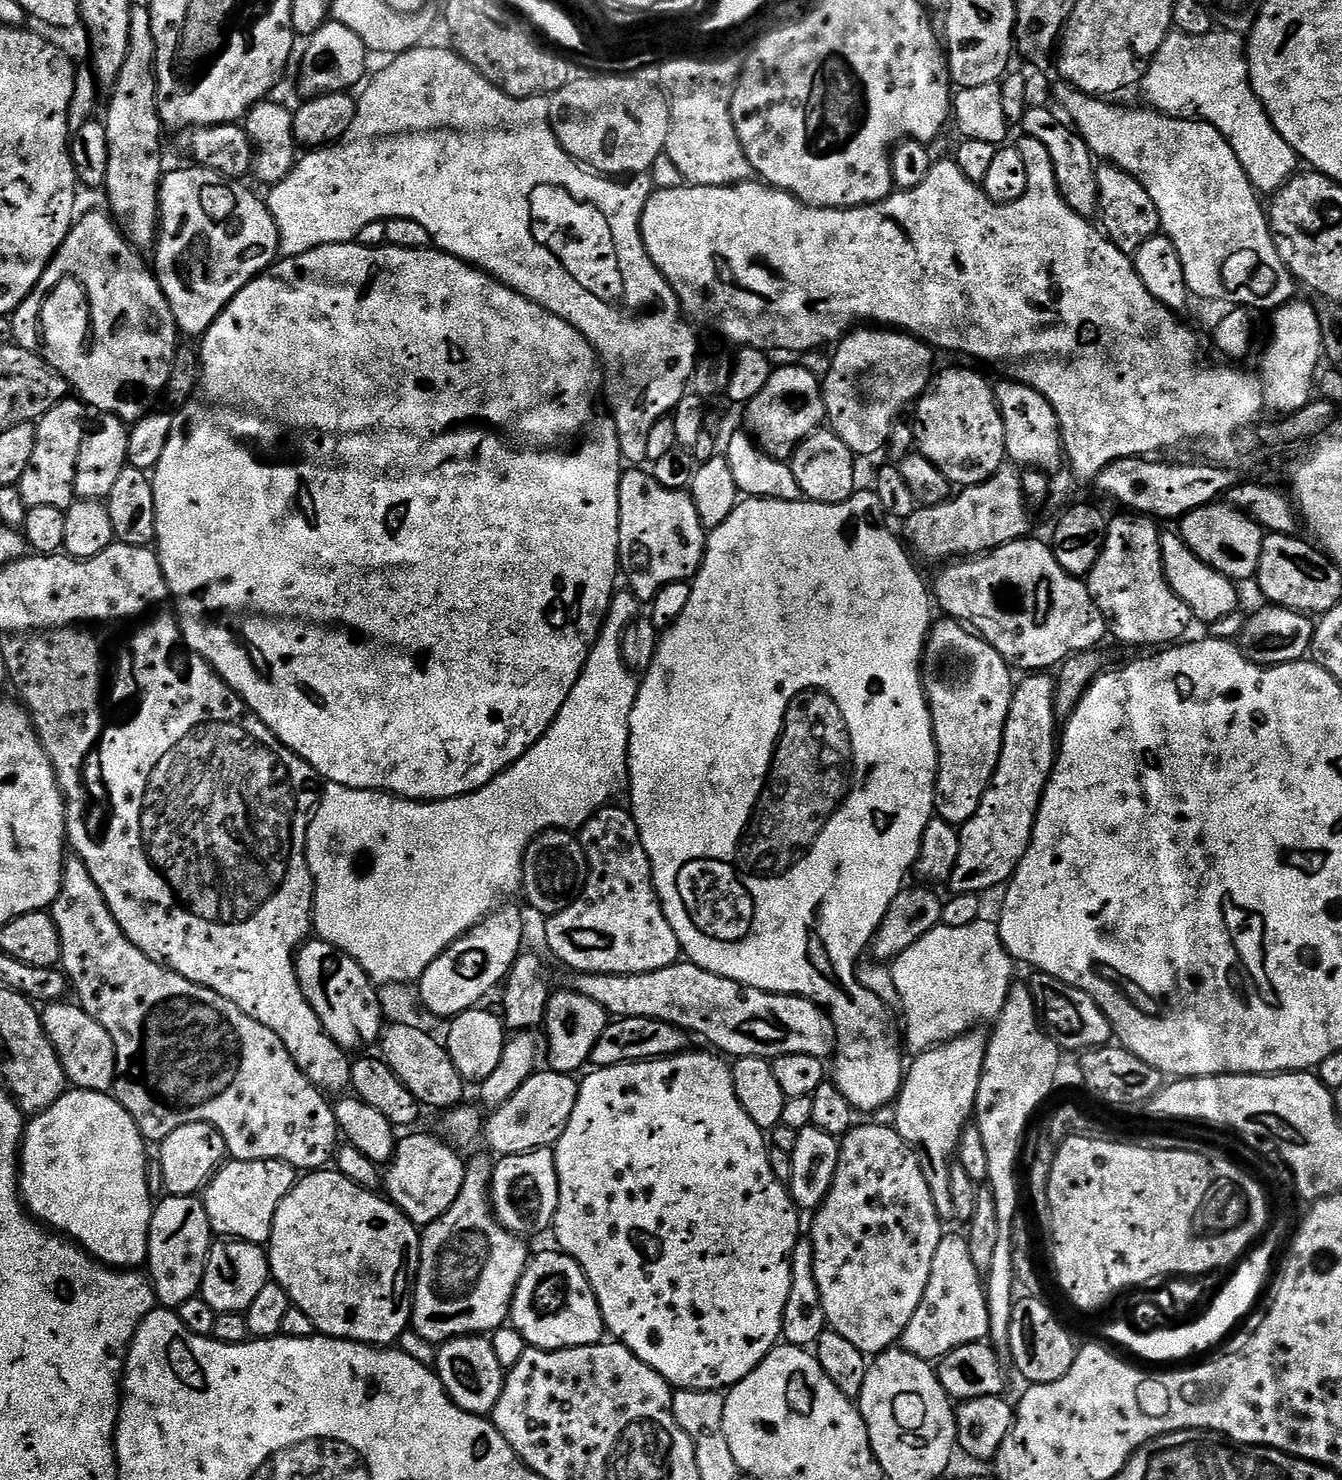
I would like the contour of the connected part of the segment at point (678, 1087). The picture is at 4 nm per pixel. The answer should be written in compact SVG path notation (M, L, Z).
M689 1050L680 1053L679 1056L670 1056L663 1060L639 1060L637 1064L615 1064L609 1068L597 1068L589 1071L590 1074L585 1080L579 1081L580 1089L578 1090L578 1102L574 1102L574 1114L570 1114L570 1122L566 1126L566 1130L554 1145L556 1173L558 1174L558 1210L556 1217L552 1220L550 1232L551 1235L556 1235L556 1240L560 1243L557 1244L559 1251L565 1252L567 1256L574 1258L574 1262L578 1262L578 1266L582 1266L582 1270L594 1290L598 1306L602 1310L604 1327L611 1335L612 1332L616 1335L613 1337L619 1343L624 1344L638 1358L642 1358L642 1362L646 1362L646 1366L650 1366L658 1374L662 1374L664 1381L672 1385L673 1389L689 1388L699 1392L715 1392L727 1390L742 1378L746 1378L746 1374L753 1372L768 1357L768 1353L777 1347L778 1341L781 1339L782 1314L786 1310L786 1298L790 1294L790 1258L797 1240L801 1239L802 1236L802 1232L800 1232L801 1213L792 1197L788 1195L786 1185L778 1182L778 1178L774 1178L774 1170L770 1170L769 1145L766 1143L765 1133L758 1126L754 1126L754 1122L750 1122L750 1114L746 1114L746 1110L742 1110L742 1102L738 1102L738 1094L734 1094L731 1067L727 1063L724 1065L725 1061L711 1051L708 1051L709 1053L696 1051Z

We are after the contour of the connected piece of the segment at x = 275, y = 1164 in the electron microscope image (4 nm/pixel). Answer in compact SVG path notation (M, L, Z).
M229 1159L209 1180L202 1193L213 1233L229 1240L245 1240L247 1244L267 1245L272 1239L274 1214L297 1179L297 1169L281 1160L242 1162Z

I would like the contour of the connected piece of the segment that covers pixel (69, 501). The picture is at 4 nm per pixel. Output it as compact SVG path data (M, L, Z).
M67 398L41 417L36 424L36 441L34 454L30 457L30 466L22 474L19 490L29 508L34 506L54 506L67 510L77 499L76 467L78 454L84 441L86 408L79 399Z

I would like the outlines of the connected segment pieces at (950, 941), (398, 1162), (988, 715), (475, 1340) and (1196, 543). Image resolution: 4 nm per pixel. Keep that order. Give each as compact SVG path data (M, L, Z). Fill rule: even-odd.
M981 918L976 920L970 926L939 926L930 930L924 937L914 942L909 949L902 953L897 958L891 961L890 967L894 978L894 983L898 988L899 994L901 994L901 1009L904 1014L904 1024L902 1020L902 1040L906 1045L907 1051L912 1054L919 1054L927 1052L928 1049L936 1047L937 1044L944 1044L947 1040L953 1040L959 1036L964 1035L965 1032L973 1031L983 1020L988 1022L994 1022L1000 1017L1000 1011L1006 1006L1006 998L1008 992L1012 989L1014 983L1014 977L1012 977L1012 967L1014 967L1014 961L1009 956L1004 944L1000 941L1000 930L995 923L992 924L987 918Z
M415 1132L401 1135L397 1139L396 1151L392 1153L382 1176L382 1188L387 1199L413 1224L427 1226L442 1218L442 1214L454 1206L458 1194L462 1194L466 1160L455 1152L457 1149L451 1143L443 1144L436 1136Z
M940 618L933 623L926 645L926 691L938 753L934 812L947 824L963 826L967 820L974 818L974 814L978 814L978 806L982 806L986 790L992 784L1012 705L1012 675L1013 669L1004 661L1002 654L998 654L990 642L986 642L983 636L977 636L968 625L951 618Z
M487 1335L457 1336L439 1345L434 1371L440 1377L444 1391L463 1412L487 1417L495 1408L504 1389L505 1365L500 1365L500 1356Z
M1224 502L1208 504L1205 508L1186 514L1179 521L1178 531L1186 546L1190 546L1190 550L1194 550L1202 562L1230 577L1232 581L1251 581L1255 577L1266 533L1238 509Z

